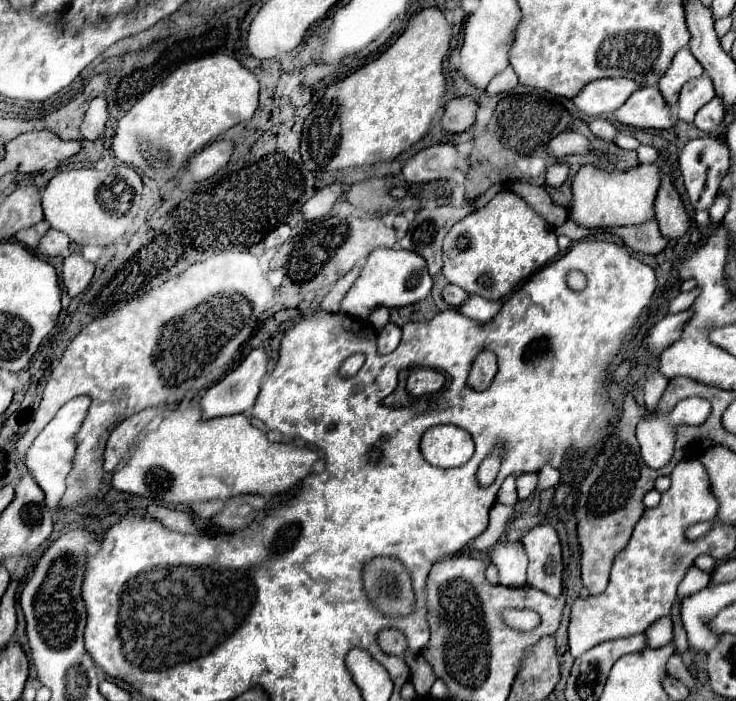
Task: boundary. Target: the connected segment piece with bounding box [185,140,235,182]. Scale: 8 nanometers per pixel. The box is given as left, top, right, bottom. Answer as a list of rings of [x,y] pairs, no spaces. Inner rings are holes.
[[[217,140],[211,146],[207,146],[205,150],[201,150],[199,154],[195,154],[195,158],[191,158],[191,162],[187,164],[185,172],[193,180],[203,182],[203,180],[211,178],[213,174],[217,174],[223,166],[227,166],[227,162],[231,160],[233,150],[235,150],[235,142]]]

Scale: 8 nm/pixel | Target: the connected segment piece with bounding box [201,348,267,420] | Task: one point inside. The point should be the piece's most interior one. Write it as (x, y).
(235, 393)

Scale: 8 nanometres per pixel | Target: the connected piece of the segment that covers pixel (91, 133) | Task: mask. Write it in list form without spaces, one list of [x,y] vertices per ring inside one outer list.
[[[95,98],[89,104],[89,110],[85,114],[85,120],[81,124],[81,134],[85,140],[97,140],[105,132],[105,124],[109,118],[107,110],[107,100],[105,98]]]

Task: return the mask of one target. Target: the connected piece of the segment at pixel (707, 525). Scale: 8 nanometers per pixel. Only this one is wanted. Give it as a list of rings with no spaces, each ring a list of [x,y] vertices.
[[[699,522],[699,524],[695,524],[695,526],[691,526],[687,530],[687,538],[689,540],[697,540],[697,538],[707,536],[709,532],[711,532],[711,522]]]

